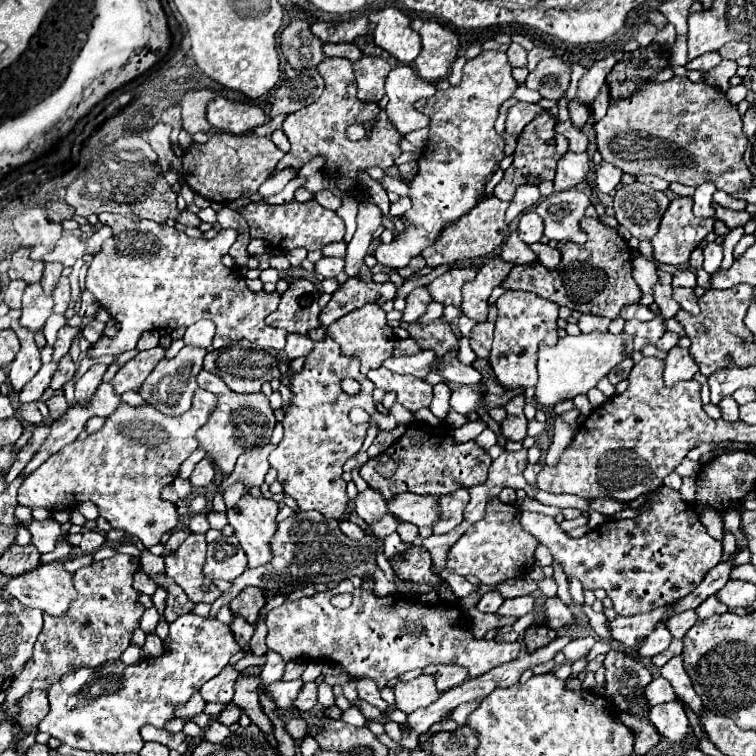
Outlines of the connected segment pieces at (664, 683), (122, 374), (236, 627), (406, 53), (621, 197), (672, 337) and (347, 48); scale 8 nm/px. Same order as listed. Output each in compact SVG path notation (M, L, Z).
M663 676L653 678L653 682L645 688L645 696L647 696L647 702L649 702L651 706L677 700L677 694L673 692L673 688L671 688L669 680L665 680Z
M157 346L151 350L143 350L133 360L125 362L111 380L117 396L121 396L129 390L137 390L143 384L143 380L147 378L147 374L155 368L155 364L163 358L163 354L165 354L165 348Z
M235 616L233 624L231 624L231 630L233 630L235 640L239 642L241 650L245 650L247 654L251 654L249 640L251 640L251 636L253 636L253 632L255 632L255 626L253 626L253 624L249 624L249 622L245 622L241 616Z
M387 6L379 12L373 12L369 20L375 24L375 44L387 50L403 64L411 64L421 52L419 34L411 28L411 18L405 16L399 8Z
M641 182L621 186L613 200L617 222L625 226L637 240L647 242L651 242L651 238L657 234L661 216L671 204L665 192L655 192Z
M665 332L665 336L661 336L655 346L657 346L659 350L663 350L663 352L669 352L671 348L677 346L677 340L679 340L679 336L677 336L675 332Z
M323 44L323 54L327 58L333 58L333 56L339 56L339 58L347 58L347 60L359 60L363 54L361 50L355 46L355 44Z

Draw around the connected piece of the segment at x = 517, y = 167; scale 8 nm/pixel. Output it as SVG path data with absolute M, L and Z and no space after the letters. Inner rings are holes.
M543 110L525 126L525 130L521 132L521 136L517 140L517 148L513 152L513 164L505 170L505 178L495 186L493 194L499 200L511 202L515 196L515 188L519 188L523 184L539 186L545 180L553 180L557 160L561 158L561 154L565 154L569 150L569 142L563 140L563 136L555 132L555 124L557 124L557 118L551 116L549 110Z

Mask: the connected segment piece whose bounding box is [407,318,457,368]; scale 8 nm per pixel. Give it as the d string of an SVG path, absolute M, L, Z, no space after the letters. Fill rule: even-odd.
M441 318L435 320L435 322L431 322L431 324L425 326L425 328L419 326L419 322L413 322L407 330L409 330L411 338L415 338L415 340L419 342L421 348L435 350L437 362L433 364L433 368L439 368L443 354L457 344L457 338L455 338L455 334L451 332L451 326L445 324Z

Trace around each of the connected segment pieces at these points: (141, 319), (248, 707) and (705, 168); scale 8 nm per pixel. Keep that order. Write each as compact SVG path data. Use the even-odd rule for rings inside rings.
M99 214L99 222L111 226L113 236L105 240L101 252L93 256L85 288L121 324L121 328L115 338L103 336L89 356L115 356L133 350L143 332L161 330L171 320L177 326L191 326L201 318L209 318L217 324L213 348L223 348L241 338L257 342L263 350L281 350L285 346L287 332L265 324L265 318L277 308L281 294L277 290L251 292L239 270L227 268L221 262L237 238L235 230L219 230L215 238L207 240L191 238L167 224L127 214Z
M239 674L237 682L235 682L235 696L233 696L233 702L239 706L239 708L245 708L247 716L251 718L253 724L257 724L263 732L265 732L265 738L269 740L269 744L277 746L277 740L273 736L273 728L271 728L271 722L269 718L263 714L263 708L259 704L259 698L257 698L257 686L259 686L259 676L243 676Z
M673 76L667 82L653 82L623 100L609 100L605 118L595 124L597 146L605 162L621 168L627 174L641 176L653 174L667 182L679 182L687 186L701 186L713 182L717 190L727 194L745 192L753 184L753 176L743 162L747 148L747 136L741 132L741 118L737 106L733 106L723 92L701 82L695 84L689 78Z

